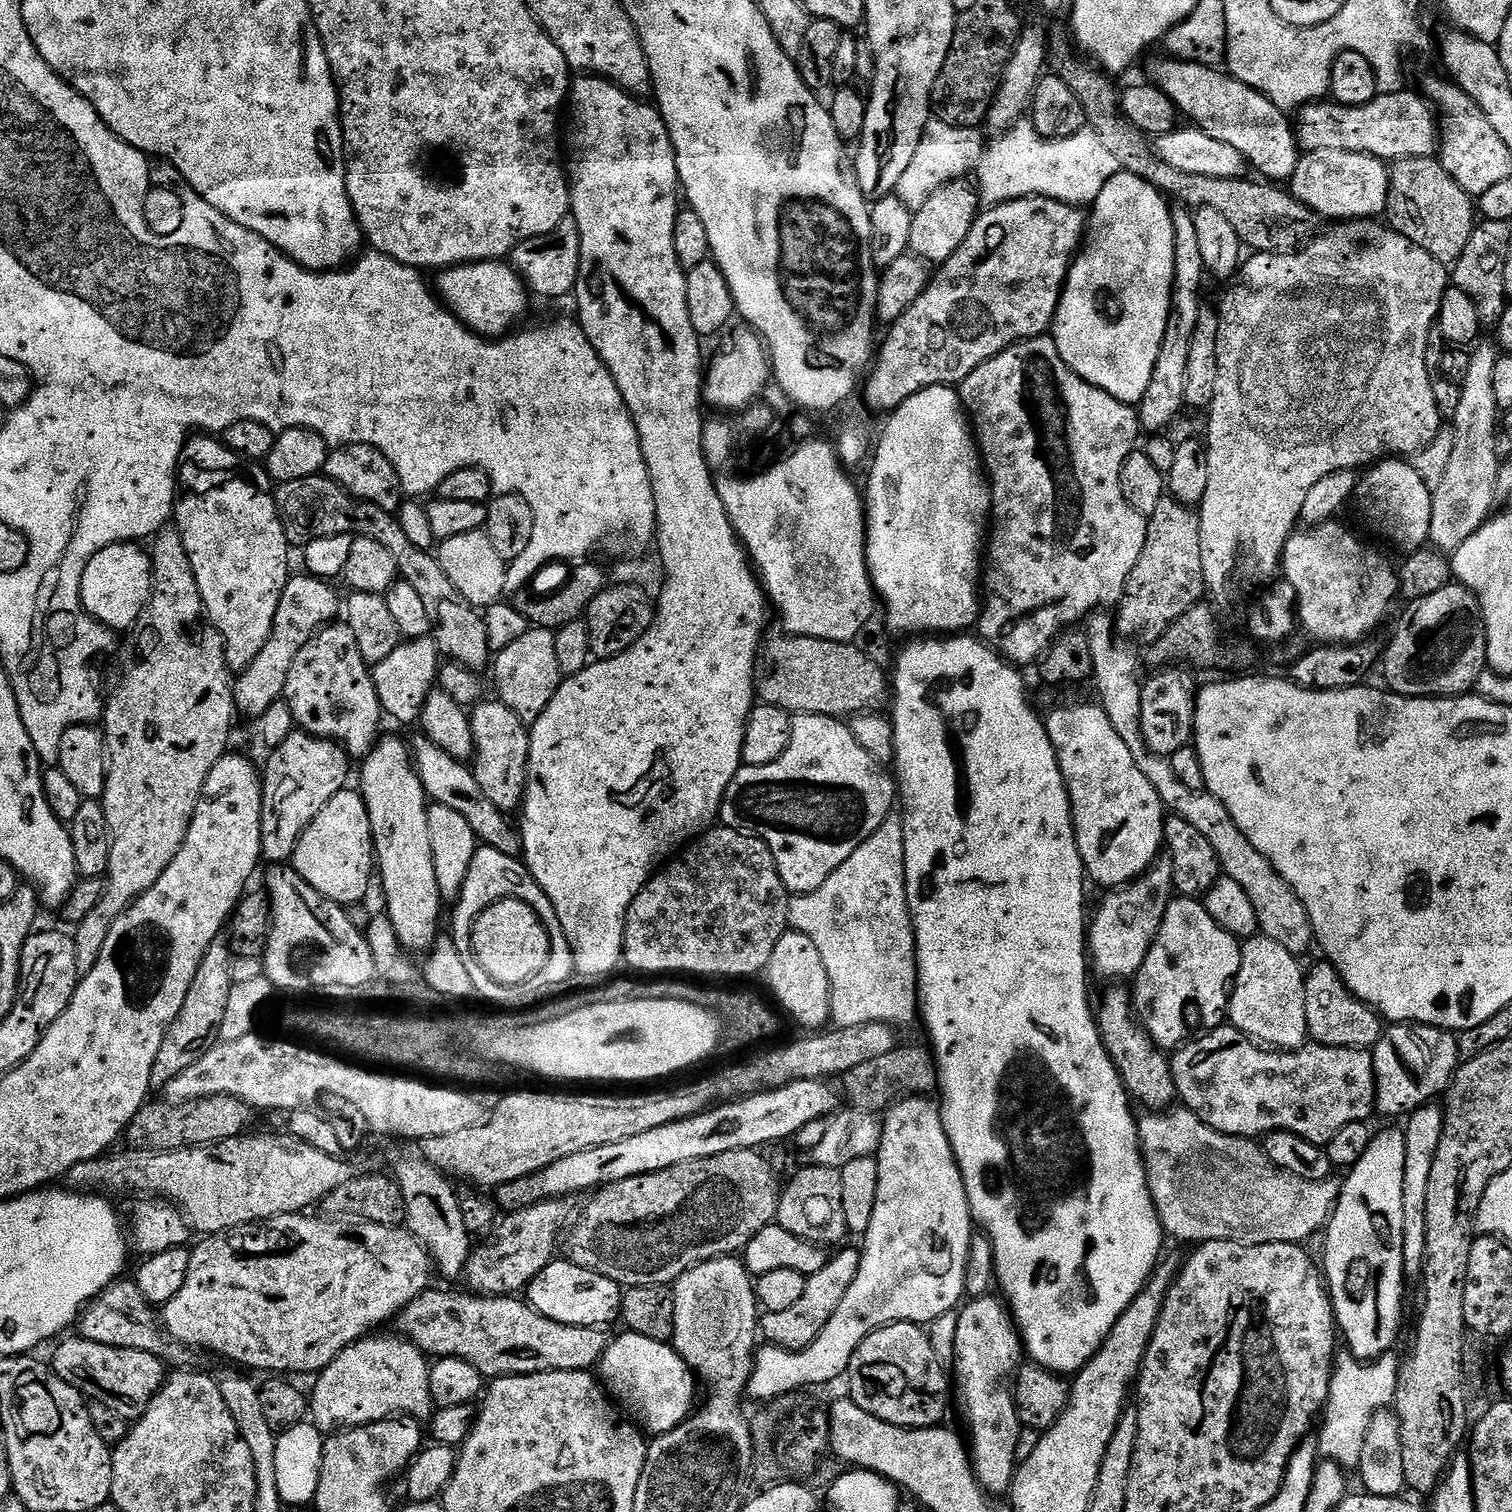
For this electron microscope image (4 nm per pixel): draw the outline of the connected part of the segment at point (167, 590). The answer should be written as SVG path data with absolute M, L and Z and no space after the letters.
M175 526L164 528L161 532L156 533L151 544L152 597L148 600L143 614L140 615L139 620L134 625L134 631L131 633L131 635L133 634L132 641L129 642L128 653L124 656L124 673L120 676L120 685L113 690L112 697L107 697L102 713L104 750L108 754L108 777L106 778L102 803L106 814L106 826L112 841L110 842L110 862L106 873L106 891L102 894L98 906L94 906L94 910L90 910L90 914L86 914L86 918L82 918L82 922L75 925L72 936L74 958L77 959L78 964L77 974L80 978L90 974L90 970L94 970L94 962L98 962L98 954L102 954L102 946L106 946L106 938L110 938L110 930L117 918L142 894L146 894L146 890L150 890L150 886L154 886L154 882L158 882L158 878L162 878L166 866L170 866L170 862L174 862L178 850L182 850L182 842L190 830L194 810L200 801L202 786L206 786L206 778L210 774L210 770L214 770L217 762L229 751L228 735L232 732L232 716L234 717L234 676L224 657L224 643L220 635L216 633L216 629L208 623L205 617L202 594L198 594L198 582L194 578L194 570L190 566L190 558L186 554L186 546L180 537L180 529Z

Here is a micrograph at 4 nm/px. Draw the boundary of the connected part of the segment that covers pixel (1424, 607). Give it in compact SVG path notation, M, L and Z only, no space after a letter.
M1453 582L1445 586L1442 590L1437 590L1434 594L1426 594L1426 598L1418 598L1407 605L1408 609L1400 616L1400 621L1396 624L1396 633L1392 636L1392 641L1388 644L1388 649L1383 649L1382 664L1384 660L1384 680L1391 691L1397 696L1415 696L1417 698L1443 698L1446 696L1463 696L1471 693L1476 687L1476 679L1486 671L1488 659L1486 658L1486 634L1484 633L1484 621L1480 619L1480 604L1476 600L1476 595L1463 584Z

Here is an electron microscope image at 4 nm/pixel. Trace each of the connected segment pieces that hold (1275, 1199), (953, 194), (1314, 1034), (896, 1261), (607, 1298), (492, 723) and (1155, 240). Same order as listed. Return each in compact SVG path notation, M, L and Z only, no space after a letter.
M1187 1110L1169 1111L1167 1114L1148 1114L1138 1124L1140 1151L1144 1157L1144 1173L1148 1176L1148 1188L1152 1191L1152 1200L1156 1203L1156 1213L1160 1215L1160 1225L1165 1233L1176 1240L1185 1240L1191 1246L1205 1244L1207 1240L1229 1240L1239 1244L1300 1244L1307 1236L1323 1229L1330 1219L1330 1213L1338 1199L1338 1184L1335 1179L1307 1180L1294 1174L1275 1168L1264 1155L1261 1145L1242 1136L1227 1136L1225 1132L1216 1132L1209 1124L1200 1121L1193 1112Z
M963 179L945 184L918 209L912 212L910 222L910 238L908 252L928 266L944 264L966 242L966 234L970 234L972 223L978 215L978 192L975 187L967 188Z
M1320 962L1313 972L1304 977L1304 998L1306 1000L1306 1026L1309 1037L1315 1043L1331 1048L1376 1047L1382 1035L1382 1017L1375 1008L1364 1004L1344 984L1336 969L1327 962Z
M910 1096L893 1103L883 1113L880 1150L874 1157L878 1166L878 1202L874 1202L874 1218L870 1218L870 1226L862 1237L864 1248L860 1252L858 1274L846 1292L846 1298L842 1298L838 1310L834 1310L830 1322L811 1346L799 1350L764 1346L768 1348L761 1347L755 1353L751 1383L754 1392L756 1388L758 1401L767 1402L787 1392L812 1386L808 1384L828 1384L839 1376L841 1379L848 1371L850 1358L871 1332L888 1324L931 1325L965 1299L964 1283L974 1221L964 1179L944 1129L940 1109L930 1101L923 1096Z
M566 1258L553 1259L551 1264L533 1278L526 1289L527 1303L538 1314L554 1322L579 1328L604 1328L620 1315L622 1286L594 1270L572 1264Z
M488 698L471 709L472 733L474 734L474 750L476 755L471 761L470 767L472 773L476 776L478 786L482 788L482 794L498 806L498 810L505 814L512 814L523 805L524 791L528 781L528 759L530 758L530 728L525 724L510 706L500 703L499 699Z
M1118 171L1106 186L1102 186L1102 194L1090 206L1090 215L1086 220L1084 242L1076 253L1064 289L1058 302L1056 317L1052 319L1050 335L1056 344L1058 354L1074 374L1078 374L1086 382L1098 386L1106 394L1110 394L1119 404L1139 405L1140 399L1146 394L1146 386L1150 386L1150 374L1154 374L1154 362L1158 362L1158 346L1162 346L1162 334L1166 334L1166 318L1170 314L1172 287L1174 286L1174 222L1172 209L1164 193L1159 192L1153 184L1138 178L1126 171Z

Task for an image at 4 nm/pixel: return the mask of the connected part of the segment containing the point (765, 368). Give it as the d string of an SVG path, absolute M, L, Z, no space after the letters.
M740 326L740 329L732 336L732 341L728 344L725 352L720 352L712 360L712 365L707 365L706 371L702 376L702 400L705 405L708 404L712 408L717 408L717 413L728 414L724 412L743 413L745 410L751 409L757 403L756 400L764 392L764 387L770 384L770 365L765 349L762 347L761 341L747 327Z

